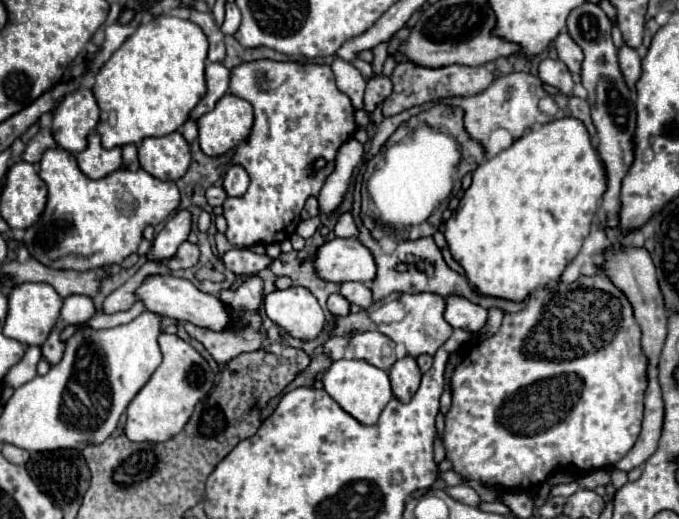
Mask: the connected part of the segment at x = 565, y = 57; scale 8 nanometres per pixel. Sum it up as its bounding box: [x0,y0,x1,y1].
[555,32,583,74]

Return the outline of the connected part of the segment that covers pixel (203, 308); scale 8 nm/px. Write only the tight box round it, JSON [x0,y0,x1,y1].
[135,274,231,330]

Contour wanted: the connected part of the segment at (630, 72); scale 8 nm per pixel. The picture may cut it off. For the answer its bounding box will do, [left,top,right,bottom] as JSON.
[619,46,641,92]

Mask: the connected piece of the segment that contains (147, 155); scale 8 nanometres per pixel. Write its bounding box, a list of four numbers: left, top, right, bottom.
[139,132,191,180]

